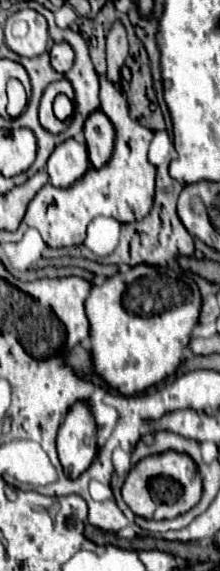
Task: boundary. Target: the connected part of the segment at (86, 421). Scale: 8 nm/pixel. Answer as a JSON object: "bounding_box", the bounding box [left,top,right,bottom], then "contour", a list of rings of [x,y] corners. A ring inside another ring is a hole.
{"bounding_box":[57,403,97,479],"contour":[[[75,403],[67,413],[67,419],[57,433],[57,455],[63,465],[63,473],[69,479],[77,479],[89,469],[97,455],[95,421],[89,405]]]}

